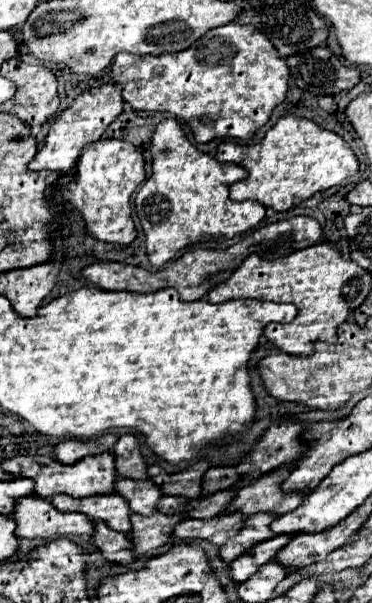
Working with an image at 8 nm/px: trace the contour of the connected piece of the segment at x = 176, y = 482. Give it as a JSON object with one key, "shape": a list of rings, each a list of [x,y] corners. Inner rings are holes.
{"shape":[[[198,461],[196,465],[192,465],[190,469],[186,469],[182,473],[168,475],[162,471],[162,467],[150,465],[148,477],[160,487],[160,491],[164,495],[178,495],[178,497],[186,497],[186,499],[196,499],[196,497],[200,497],[200,483],[202,483],[202,475],[206,473],[206,469],[208,469],[208,463]]]}

